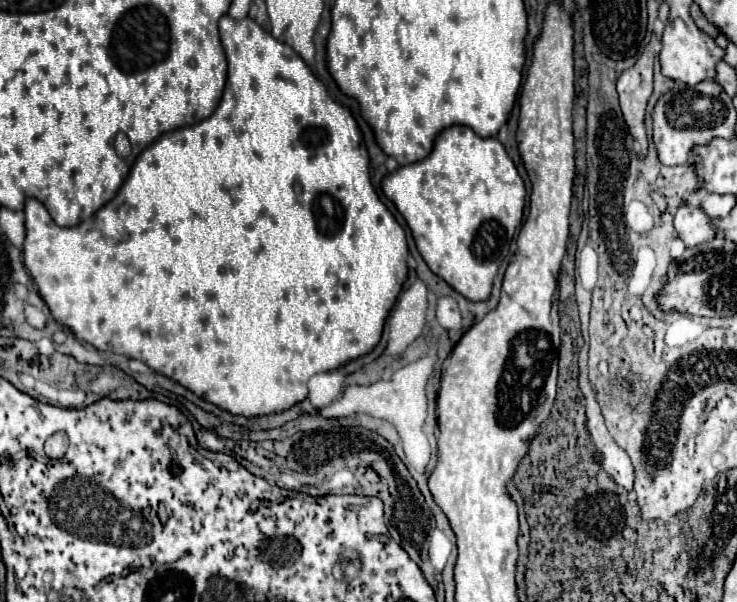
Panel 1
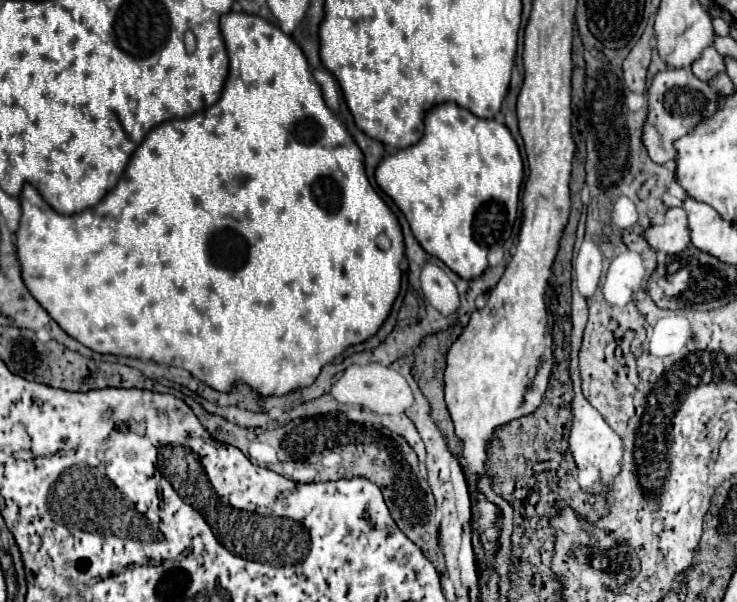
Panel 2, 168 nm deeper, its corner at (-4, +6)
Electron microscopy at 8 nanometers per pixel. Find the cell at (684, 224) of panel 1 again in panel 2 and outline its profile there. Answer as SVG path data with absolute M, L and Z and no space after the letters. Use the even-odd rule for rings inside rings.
M670 208L664 214L662 224L652 224L642 232L642 238L662 254L680 254L690 246L686 212L682 208Z

